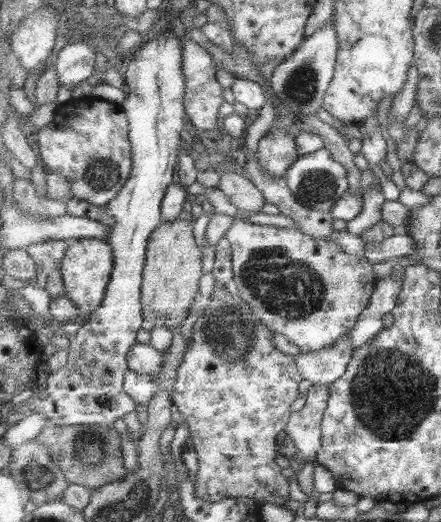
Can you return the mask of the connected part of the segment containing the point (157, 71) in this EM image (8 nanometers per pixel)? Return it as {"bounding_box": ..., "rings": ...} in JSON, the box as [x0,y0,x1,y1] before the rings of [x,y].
{"bounding_box":[32,18,190,426],"rings":[[[175,18],[173,21],[174,26],[172,30],[164,30],[160,32],[155,39],[148,40],[145,44],[143,44],[143,46],[140,44],[127,58],[123,66],[125,78],[129,87],[129,92],[127,93],[126,99],[122,106],[123,110],[127,112],[129,122],[131,123],[130,138],[133,147],[133,169],[131,173],[131,179],[128,179],[128,183],[126,183],[123,191],[114,200],[112,200],[111,203],[108,203],[104,206],[92,205],[92,203],[89,203],[88,201],[82,201],[76,197],[71,196],[66,200],[67,211],[69,215],[72,215],[73,217],[88,217],[90,219],[94,219],[94,221],[99,221],[98,223],[104,223],[104,225],[108,225],[108,227],[110,227],[110,234],[108,234],[108,238],[106,238],[104,241],[106,241],[106,243],[112,247],[112,251],[115,252],[115,270],[112,272],[112,279],[108,284],[107,296],[104,298],[102,307],[100,307],[100,309],[96,309],[96,311],[90,315],[90,321],[88,321],[87,324],[82,325],[82,327],[77,330],[76,334],[70,337],[70,345],[68,347],[68,362],[65,364],[64,369],[57,369],[50,372],[50,377],[48,378],[48,386],[46,387],[45,391],[40,393],[40,397],[34,397],[34,399],[32,399],[32,403],[34,403],[36,411],[38,411],[38,413],[48,415],[48,419],[52,419],[56,425],[109,426],[113,421],[124,417],[126,413],[134,411],[134,409],[136,409],[136,405],[139,405],[134,401],[134,398],[130,397],[130,394],[124,389],[125,375],[128,373],[128,371],[131,370],[128,363],[128,354],[130,353],[132,346],[135,345],[136,335],[138,335],[138,331],[142,329],[142,323],[144,323],[145,320],[143,315],[143,281],[144,270],[146,269],[147,265],[147,250],[149,247],[149,242],[152,237],[152,233],[154,233],[154,231],[164,223],[162,203],[164,202],[164,197],[166,195],[166,191],[168,191],[168,187],[171,187],[172,181],[174,181],[174,177],[176,177],[176,165],[179,163],[179,154],[182,148],[181,142],[186,135],[186,121],[190,119],[187,112],[187,107],[185,106],[185,99],[187,99],[187,77],[185,76],[183,68],[183,55],[184,47],[186,46],[186,40],[183,36],[183,33],[181,32],[179,19]]]}

